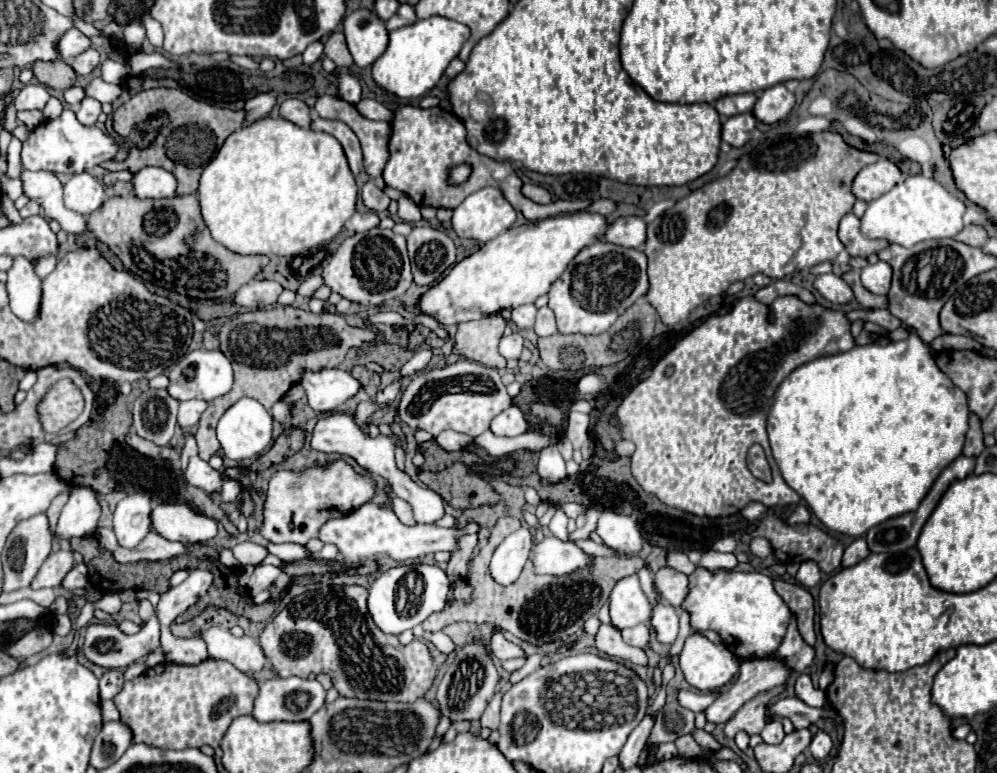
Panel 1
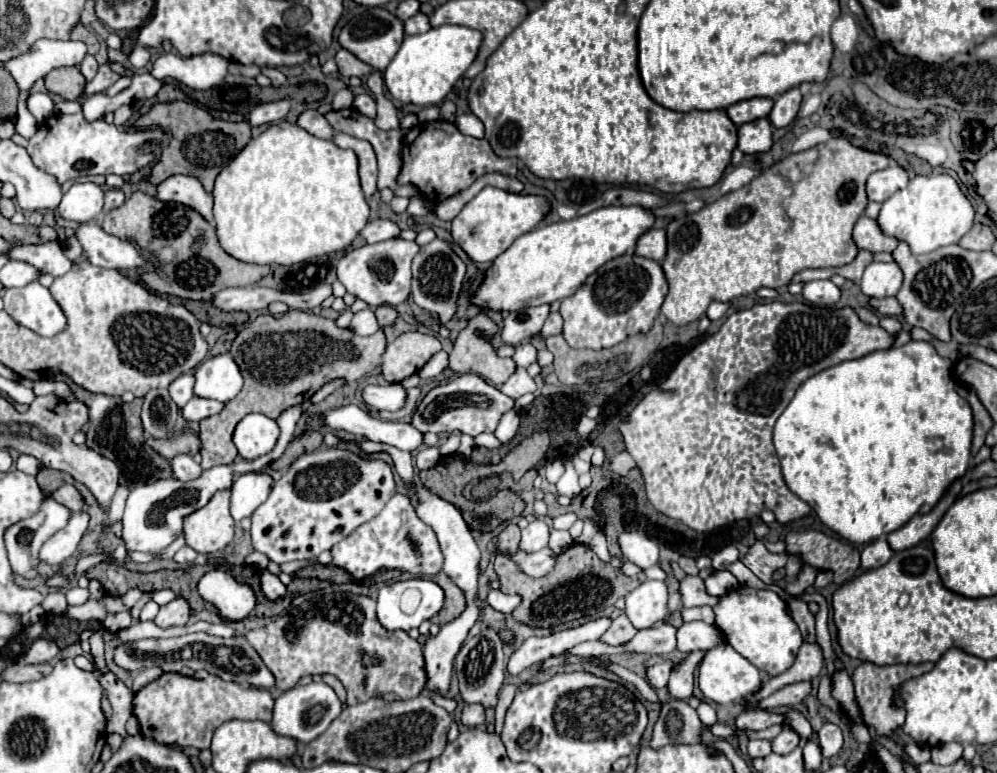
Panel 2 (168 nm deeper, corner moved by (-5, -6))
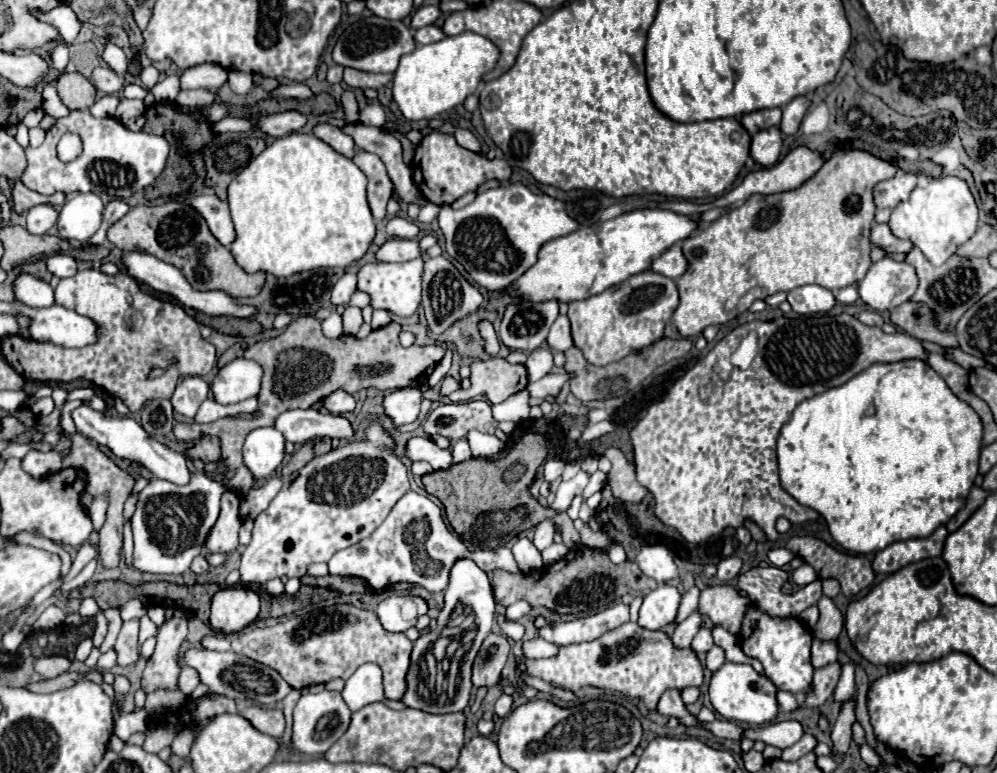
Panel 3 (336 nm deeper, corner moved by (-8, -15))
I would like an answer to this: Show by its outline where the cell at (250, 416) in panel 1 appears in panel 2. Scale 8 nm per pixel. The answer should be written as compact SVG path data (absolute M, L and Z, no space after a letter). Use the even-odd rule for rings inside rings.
M247 414L235 428L233 442L239 456L245 460L255 460L269 454L279 438L279 426L265 414Z

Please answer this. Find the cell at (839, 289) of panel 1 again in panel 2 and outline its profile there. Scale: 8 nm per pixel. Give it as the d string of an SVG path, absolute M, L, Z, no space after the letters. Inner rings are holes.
M813 280L803 284L801 290L803 298L811 304L823 304L823 306L831 306L839 300L841 290L831 282L831 280Z

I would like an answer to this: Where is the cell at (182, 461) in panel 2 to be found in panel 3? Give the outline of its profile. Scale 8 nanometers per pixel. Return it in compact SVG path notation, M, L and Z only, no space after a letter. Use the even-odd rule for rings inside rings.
M80 405L78 409L72 411L72 419L78 427L78 433L84 437L94 439L100 445L106 445L116 457L126 457L130 461L138 461L142 463L146 469L150 469L154 473L154 477L158 479L166 479L174 485L186 485L190 483L190 469L186 465L186 457L182 453L172 451L170 447L162 445L160 441L156 441L152 435L148 435L132 417L112 417L116 413L108 413L108 411L92 411L90 407Z

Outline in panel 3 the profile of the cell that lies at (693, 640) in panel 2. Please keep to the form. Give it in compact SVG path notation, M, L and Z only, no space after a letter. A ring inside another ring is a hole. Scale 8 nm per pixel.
M702 627L702 629L694 635L694 639L692 639L692 643L690 643L690 649L692 649L694 653L706 653L712 645L714 645L714 641L712 641L710 629Z

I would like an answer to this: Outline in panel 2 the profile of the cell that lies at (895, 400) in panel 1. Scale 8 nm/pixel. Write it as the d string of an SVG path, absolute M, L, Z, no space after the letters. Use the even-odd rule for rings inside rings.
M911 340L905 346L893 346L889 350L873 352L857 360L847 360L841 362L833 368L827 368L809 380L805 380L785 412L777 418L775 428L773 428L773 444L777 448L777 456L781 460L781 470L783 478L793 494L797 494L801 500L805 500L811 508L815 508L817 516L821 522L839 534L841 538L853 542L853 544L869 544L877 540L879 536L885 536L897 528L901 528L909 518L915 514L927 514L933 510L933 506L941 500L941 496L949 490L949 486L967 474L969 460L971 460L971 436L973 436L973 414L971 406L967 404L965 398L961 398L955 390L955 380L953 380L953 364L951 360L945 360L937 354L937 350L929 342L917 342Z

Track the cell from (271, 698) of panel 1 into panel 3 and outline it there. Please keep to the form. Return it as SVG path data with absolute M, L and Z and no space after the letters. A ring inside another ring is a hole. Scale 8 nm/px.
M320 691L320 693L306 693L298 699L294 707L294 727L292 727L292 745L296 751L304 755L320 755L328 751L348 729L350 723L350 709L344 703L338 691Z

